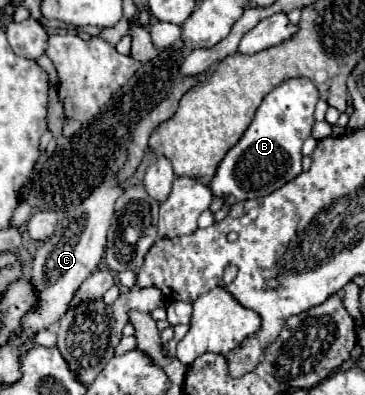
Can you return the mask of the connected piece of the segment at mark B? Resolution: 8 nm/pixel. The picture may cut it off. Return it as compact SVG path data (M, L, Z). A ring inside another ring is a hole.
M304 78L286 80L276 90L272 90L262 100L240 142L220 162L220 168L214 176L216 182L212 182L214 196L250 200L266 196L294 180L302 172L302 142L304 136L310 136L318 98L316 86Z

